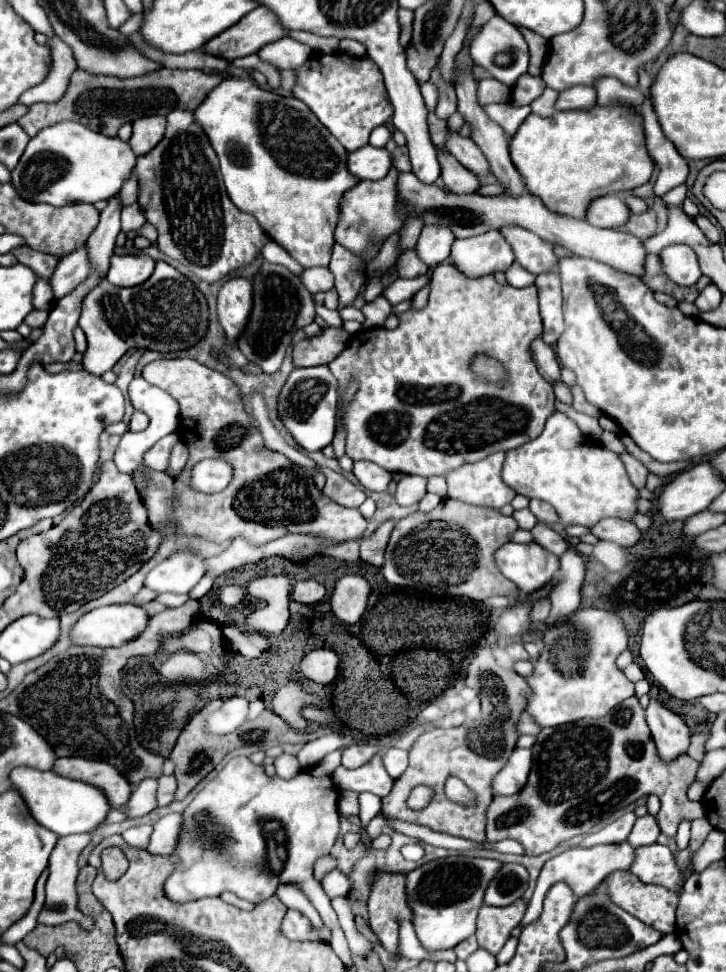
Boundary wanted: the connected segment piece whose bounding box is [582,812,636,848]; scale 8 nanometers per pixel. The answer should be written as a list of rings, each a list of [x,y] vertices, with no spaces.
[[[626,812],[624,816],[620,816],[618,820],[610,822],[610,824],[604,826],[602,830],[588,834],[588,836],[582,840],[582,846],[584,846],[584,848],[592,848],[592,846],[598,846],[598,844],[624,842],[624,840],[628,838],[634,822],[636,822],[636,814],[634,814],[634,812]]]

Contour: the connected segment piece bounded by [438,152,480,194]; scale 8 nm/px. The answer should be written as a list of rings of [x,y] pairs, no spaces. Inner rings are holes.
[[[438,152],[438,162],[442,166],[444,184],[450,192],[454,192],[454,194],[476,194],[478,192],[478,188],[480,188],[478,178],[474,174],[470,174],[470,170],[466,170],[462,164],[458,164],[454,156]],[[456,188],[476,188],[476,190],[456,190]]]

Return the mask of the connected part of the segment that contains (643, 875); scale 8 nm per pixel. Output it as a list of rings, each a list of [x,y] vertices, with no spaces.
[[[662,844],[638,846],[634,850],[634,862],[630,864],[628,872],[640,876],[640,880],[646,884],[664,884],[664,888],[676,894],[680,894],[684,886],[684,876],[670,848]]]

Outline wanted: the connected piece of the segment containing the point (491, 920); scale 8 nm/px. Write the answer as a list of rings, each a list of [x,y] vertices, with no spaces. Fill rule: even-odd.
[[[518,900],[504,908],[494,906],[482,906],[478,914],[478,930],[476,938],[480,948],[488,950],[490,954],[498,954],[500,948],[510,938],[512,928],[516,928],[526,912],[526,902]]]

